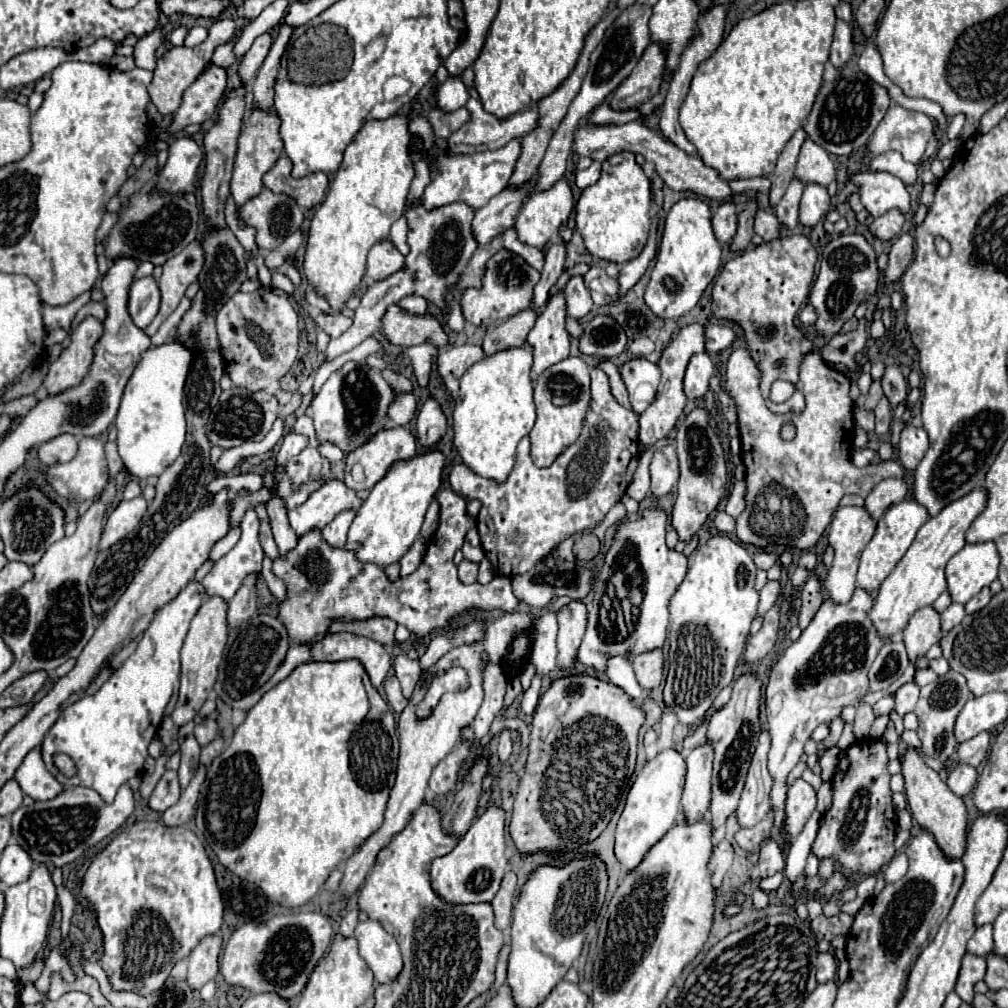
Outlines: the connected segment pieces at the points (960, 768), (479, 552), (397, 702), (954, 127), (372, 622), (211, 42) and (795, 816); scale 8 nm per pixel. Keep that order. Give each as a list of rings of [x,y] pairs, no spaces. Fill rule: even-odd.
[[[956,764],[950,772],[948,772],[948,788],[956,794],[956,796],[966,796],[974,790],[976,786],[976,778],[978,778],[978,770],[974,766],[968,764]]]
[[[464,542],[462,552],[464,552],[464,558],[472,560],[472,562],[480,562],[484,558],[484,550],[482,548],[474,548],[470,542]]]
[[[388,676],[386,682],[384,682],[384,688],[386,688],[386,698],[390,702],[390,706],[396,710],[396,712],[402,712],[404,706],[408,704],[406,698],[402,698],[402,690],[400,690],[400,684],[398,684],[398,678],[396,676]]]
[[[962,114],[954,116],[954,118],[950,120],[950,124],[948,124],[946,136],[948,136],[948,138],[958,138],[960,132],[962,132],[962,126],[964,126],[964,116],[962,116]]]
[[[370,618],[364,622],[334,622],[330,632],[352,632],[352,634],[360,634],[372,640],[378,640],[384,646],[394,646],[396,638],[396,622],[392,622],[390,618]]]
[[[216,20],[210,28],[210,36],[198,44],[196,48],[170,48],[160,60],[156,60],[156,70],[154,70],[154,78],[148,86],[148,94],[150,94],[150,100],[152,104],[158,108],[160,114],[174,114],[180,106],[180,98],[182,98],[182,92],[196,80],[196,76],[210,64],[212,60],[212,54],[218,46],[226,44],[228,40],[232,40],[236,32],[236,24],[232,20]]]
[[[800,776],[788,790],[786,798],[786,824],[784,824],[784,838],[794,838],[810,818],[816,808],[816,790]]]

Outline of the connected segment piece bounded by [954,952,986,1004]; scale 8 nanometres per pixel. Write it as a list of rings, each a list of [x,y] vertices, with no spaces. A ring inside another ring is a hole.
[[[966,954],[962,960],[960,976],[956,982],[954,992],[962,998],[962,1002],[972,1004],[974,1002],[974,984],[982,980],[986,974],[986,956],[976,956],[976,954]]]

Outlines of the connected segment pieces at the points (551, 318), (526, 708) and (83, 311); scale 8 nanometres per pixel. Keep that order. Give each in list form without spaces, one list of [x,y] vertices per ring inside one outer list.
[[[558,290],[542,316],[538,316],[534,328],[528,334],[528,344],[534,348],[532,380],[536,380],[548,366],[568,358],[570,354],[570,336],[566,332],[566,296],[564,290]]]
[[[536,672],[534,678],[532,678],[532,684],[530,684],[530,688],[524,692],[522,704],[520,704],[520,710],[522,710],[526,716],[532,716],[532,712],[534,712],[534,708],[536,708],[536,704],[538,704],[540,684],[542,684],[542,676]]]
[[[88,302],[86,306],[82,306],[80,310],[78,310],[78,314],[76,314],[76,318],[74,318],[74,322],[72,322],[72,326],[76,326],[76,324],[80,324],[88,314],[92,314],[92,316],[96,316],[98,320],[104,320],[104,316],[106,316],[106,310],[104,310],[104,304],[102,302]]]

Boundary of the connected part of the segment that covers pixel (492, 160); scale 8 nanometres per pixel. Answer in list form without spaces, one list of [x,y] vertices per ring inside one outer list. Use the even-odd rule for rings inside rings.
[[[514,138],[500,150],[488,150],[470,156],[438,156],[438,160],[430,166],[432,184],[424,190],[422,196],[424,208],[430,210],[456,200],[468,202],[472,208],[486,206],[490,198],[494,198],[508,186],[512,170],[520,158],[520,142],[522,138]]]

